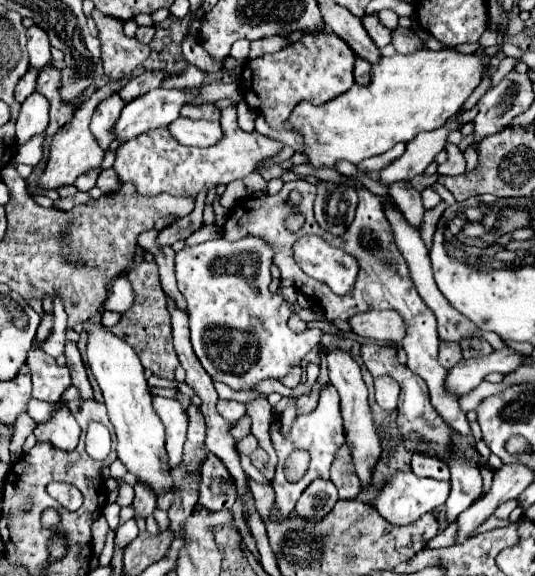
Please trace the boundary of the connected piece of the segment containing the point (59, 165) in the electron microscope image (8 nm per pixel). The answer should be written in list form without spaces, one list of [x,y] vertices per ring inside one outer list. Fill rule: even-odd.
[[[109,81],[107,85],[103,85],[101,89],[97,89],[87,101],[81,103],[81,107],[73,113],[73,117],[55,133],[55,137],[53,137],[53,141],[51,141],[51,159],[49,159],[45,171],[43,171],[41,179],[39,179],[39,187],[41,187],[41,189],[57,189],[57,187],[61,187],[61,185],[73,185],[79,175],[87,173],[89,169],[97,167],[97,165],[103,161],[105,151],[97,145],[93,133],[89,131],[89,123],[91,123],[91,115],[93,115],[93,111],[97,109],[97,105],[99,105],[103,99],[107,99],[109,95],[119,93],[121,87],[123,87],[123,85],[117,83],[117,81]]]

